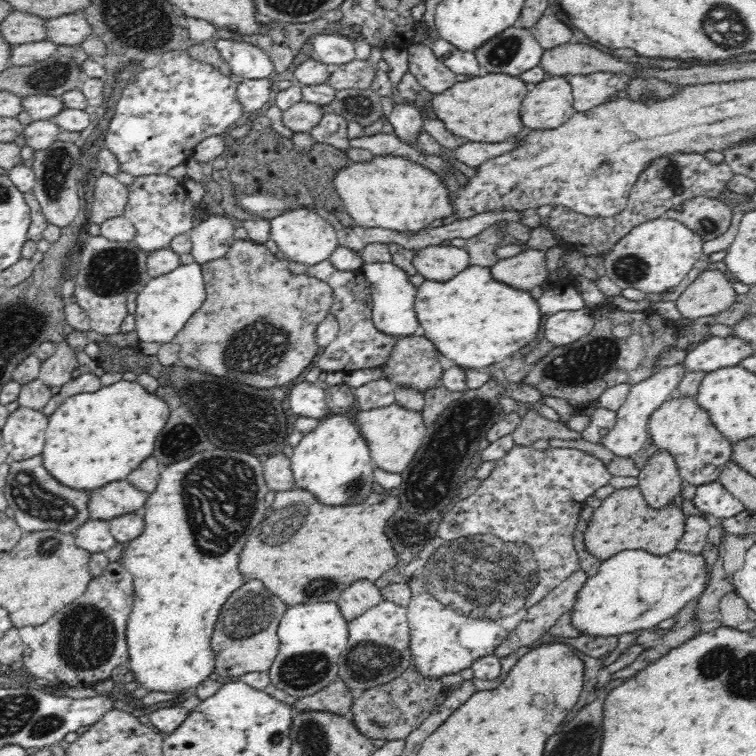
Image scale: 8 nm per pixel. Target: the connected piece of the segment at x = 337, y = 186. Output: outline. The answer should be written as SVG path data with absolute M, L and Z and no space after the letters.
M375 155L367 163L349 162L329 181L342 200L346 214L362 228L416 232L430 227L433 220L446 219L454 210L446 185L437 180L430 169L410 161L408 157Z

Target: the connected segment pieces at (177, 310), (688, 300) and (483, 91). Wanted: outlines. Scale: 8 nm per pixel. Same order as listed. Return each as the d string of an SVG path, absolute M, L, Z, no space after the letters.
M201 264L178 265L172 272L151 278L139 291L136 301L136 332L140 342L168 344L175 340L186 320L205 301L206 291Z
M718 267L702 271L675 300L682 318L714 316L732 306L736 300L731 277Z
M488 73L486 76L478 75L468 81L454 83L444 92L433 95L431 102L434 114L452 135L470 142L494 144L514 138L522 132L520 107L526 95L526 83L520 77Z

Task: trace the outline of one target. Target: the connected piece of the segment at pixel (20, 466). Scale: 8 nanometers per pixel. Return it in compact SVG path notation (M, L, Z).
M40 455L24 462L10 461L10 474L6 479L3 493L8 507L15 512L15 521L26 534L43 530L72 534L79 526L92 519L87 505L89 493L58 483L44 468Z

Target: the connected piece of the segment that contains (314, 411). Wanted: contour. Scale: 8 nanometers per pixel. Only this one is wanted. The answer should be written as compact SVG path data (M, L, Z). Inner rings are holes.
M302 378L292 385L289 392L290 410L296 417L322 420L331 415L325 400L325 390L318 384L310 384Z

